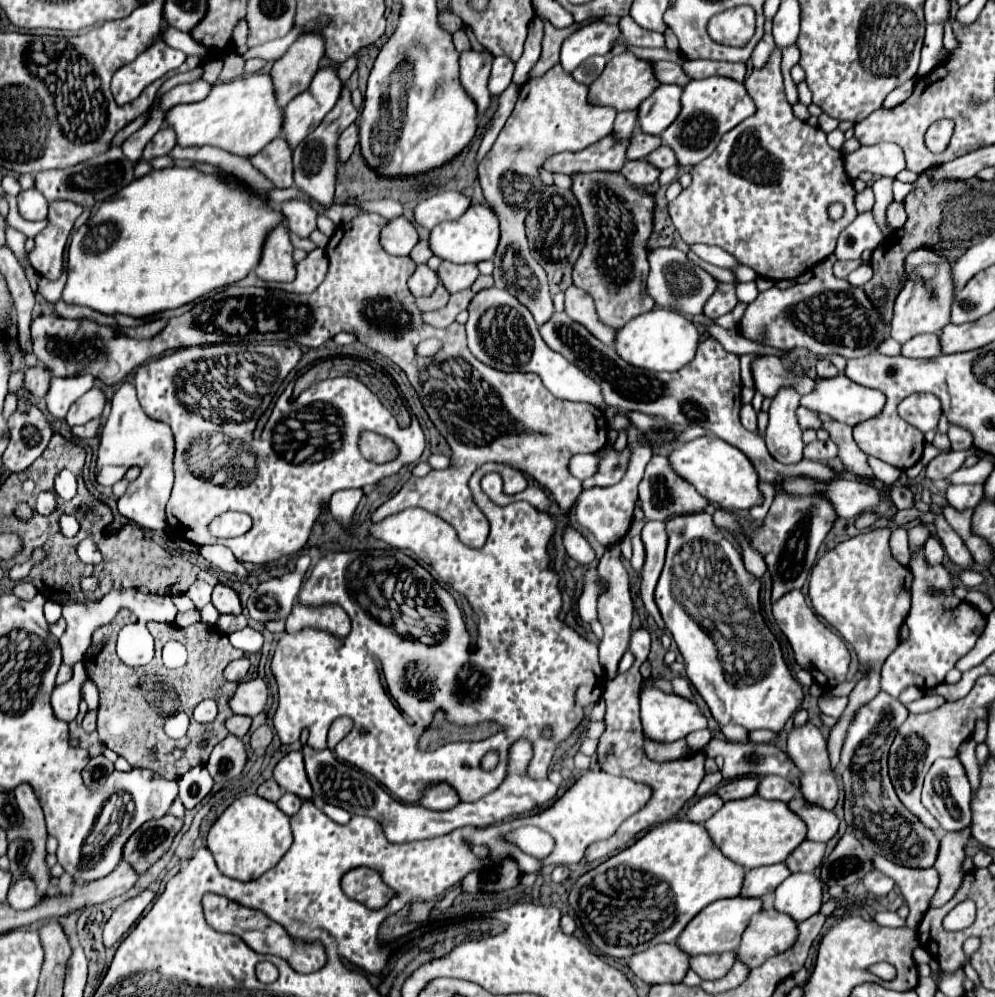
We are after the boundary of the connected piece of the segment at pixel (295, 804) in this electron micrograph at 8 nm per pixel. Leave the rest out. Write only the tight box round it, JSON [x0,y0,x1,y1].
[276,793,302,815]

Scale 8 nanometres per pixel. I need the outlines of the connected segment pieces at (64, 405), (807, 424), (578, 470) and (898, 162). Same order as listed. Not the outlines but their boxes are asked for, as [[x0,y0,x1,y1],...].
[[46,375,94,419],[796,407,822,429],[570,455,600,479],[844,143,906,179]]

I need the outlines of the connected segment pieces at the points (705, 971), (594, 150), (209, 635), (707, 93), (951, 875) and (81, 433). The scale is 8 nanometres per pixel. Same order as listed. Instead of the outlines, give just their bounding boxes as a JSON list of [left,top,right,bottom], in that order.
[[690,951,736,981],[544,137,626,173],[84,619,244,779],[660,77,754,167],[930,829,970,907],[72,417,102,439]]

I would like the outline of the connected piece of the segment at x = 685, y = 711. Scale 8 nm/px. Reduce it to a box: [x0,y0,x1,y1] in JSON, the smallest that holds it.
[640,684,708,743]

